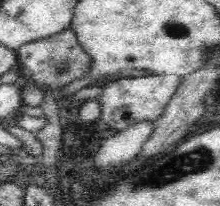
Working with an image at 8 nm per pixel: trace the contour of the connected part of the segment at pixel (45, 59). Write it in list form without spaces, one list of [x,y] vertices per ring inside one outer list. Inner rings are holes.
[[[70,27],[45,39],[22,45],[16,54],[18,65],[27,69],[33,85],[39,89],[50,89],[55,92],[75,79],[87,75],[93,65],[91,56],[81,47],[78,37]]]

